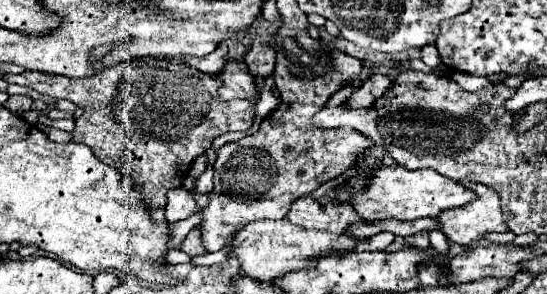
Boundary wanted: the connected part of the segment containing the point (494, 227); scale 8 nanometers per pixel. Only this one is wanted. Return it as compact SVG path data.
M467 185L477 191L477 201L457 207L453 211L441 213L441 231L459 245L471 245L483 233L497 231L505 233L505 221L501 219L501 201L499 195L485 185Z

